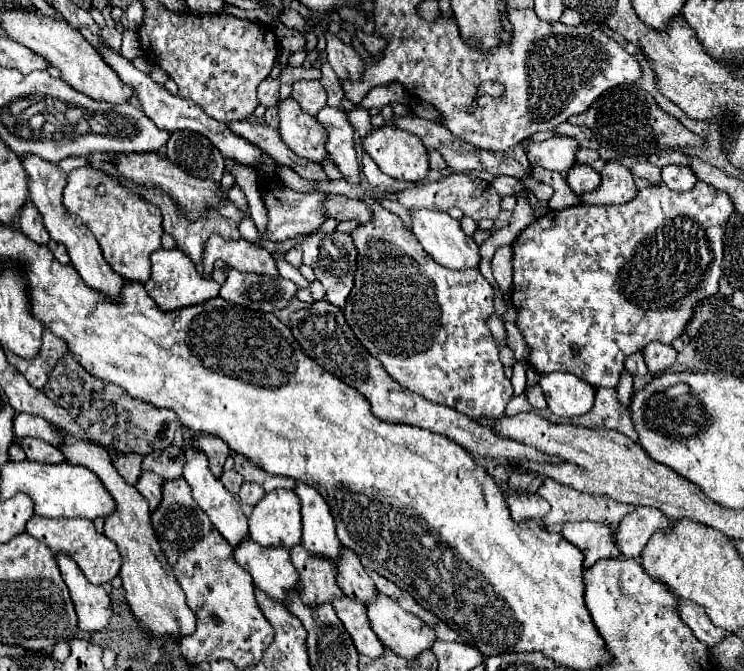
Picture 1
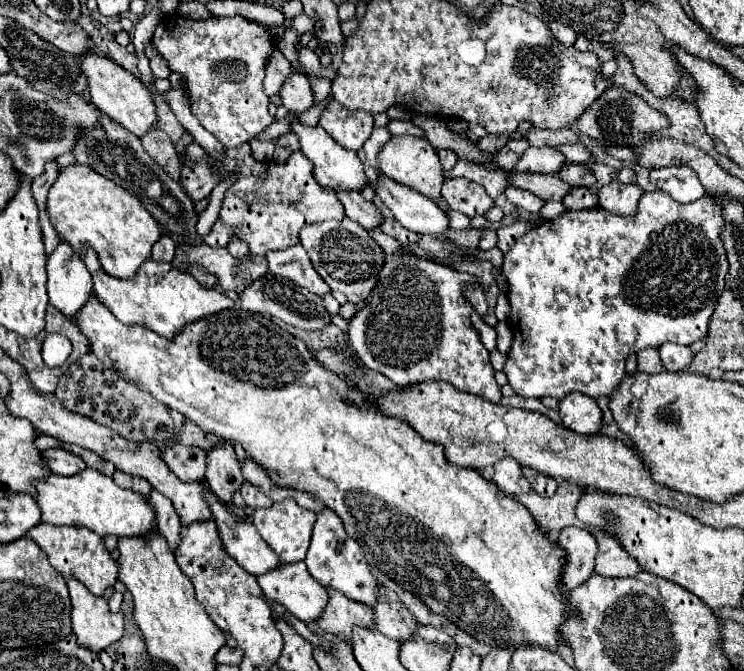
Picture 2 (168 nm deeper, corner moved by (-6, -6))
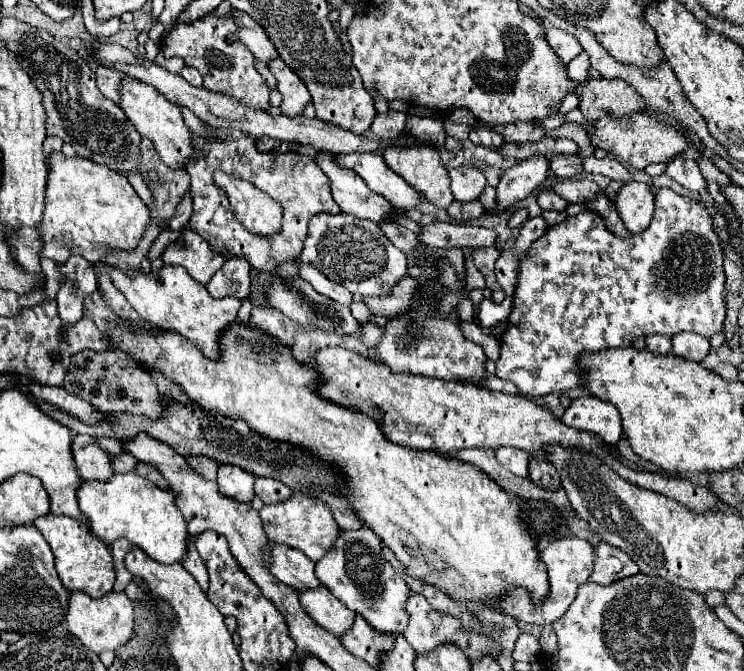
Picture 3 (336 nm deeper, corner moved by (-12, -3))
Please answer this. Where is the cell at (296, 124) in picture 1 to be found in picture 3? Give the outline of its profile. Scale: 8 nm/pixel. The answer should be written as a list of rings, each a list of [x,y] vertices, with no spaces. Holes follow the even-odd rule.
[[[318,151],[314,161],[330,179],[332,197],[344,213],[352,213],[374,223],[382,219],[392,219],[392,215],[388,215],[392,205],[378,193],[370,191],[368,185],[364,185],[364,179],[356,175],[352,169],[340,167],[332,153]]]

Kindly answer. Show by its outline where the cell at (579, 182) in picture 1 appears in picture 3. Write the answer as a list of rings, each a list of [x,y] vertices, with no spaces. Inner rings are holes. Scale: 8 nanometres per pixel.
[[[554,155],[550,157],[550,169],[560,179],[572,179],[584,171],[578,155]]]

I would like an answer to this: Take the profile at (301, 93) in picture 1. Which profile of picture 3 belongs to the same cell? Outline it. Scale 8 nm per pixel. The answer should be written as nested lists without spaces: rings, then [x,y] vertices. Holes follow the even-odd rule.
[[[282,59],[270,61],[268,69],[278,79],[278,91],[284,97],[284,101],[280,105],[282,113],[288,117],[302,115],[304,107],[310,103],[310,93],[308,93],[306,85],[300,81],[300,77]]]

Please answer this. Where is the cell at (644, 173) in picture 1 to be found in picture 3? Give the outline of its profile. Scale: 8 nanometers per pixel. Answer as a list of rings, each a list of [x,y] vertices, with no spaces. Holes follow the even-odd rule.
[[[586,157],[586,159],[582,159],[582,163],[584,163],[584,171],[588,171],[588,173],[602,173],[602,175],[616,179],[616,181],[622,181],[622,183],[632,181],[632,173],[616,159]]]

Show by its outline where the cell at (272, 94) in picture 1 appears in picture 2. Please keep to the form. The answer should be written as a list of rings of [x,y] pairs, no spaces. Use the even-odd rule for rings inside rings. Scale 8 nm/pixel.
[[[274,48],[270,60],[266,62],[266,78],[264,78],[266,94],[276,96],[280,92],[280,86],[290,74],[292,74],[292,64],[284,58],[284,54],[278,48]]]

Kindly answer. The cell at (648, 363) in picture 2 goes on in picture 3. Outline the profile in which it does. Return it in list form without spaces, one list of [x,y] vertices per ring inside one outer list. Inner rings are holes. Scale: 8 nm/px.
[[[652,335],[646,339],[646,349],[654,355],[668,355],[670,353],[670,337]]]

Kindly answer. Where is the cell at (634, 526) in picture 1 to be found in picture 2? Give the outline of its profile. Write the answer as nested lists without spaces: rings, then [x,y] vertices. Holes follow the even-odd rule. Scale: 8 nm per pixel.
[[[600,532],[596,534],[598,540],[598,556],[594,560],[594,574],[600,576],[634,576],[638,572],[636,560],[626,556],[626,552],[620,548],[620,544]]]

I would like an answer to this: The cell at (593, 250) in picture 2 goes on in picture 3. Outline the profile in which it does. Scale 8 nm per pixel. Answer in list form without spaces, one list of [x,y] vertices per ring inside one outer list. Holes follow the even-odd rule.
[[[660,187],[656,193],[656,211],[654,211],[654,219],[652,223],[640,231],[640,233],[630,233],[628,237],[620,237],[616,233],[612,233],[604,219],[594,213],[594,211],[582,211],[576,217],[568,217],[558,225],[552,225],[544,231],[544,235],[540,239],[536,239],[530,249],[524,251],[524,255],[518,261],[518,283],[516,283],[516,291],[514,291],[514,305],[512,305],[512,313],[508,317],[508,329],[504,333],[504,337],[500,339],[502,345],[502,355],[496,361],[496,375],[504,381],[512,381],[520,393],[528,393],[532,397],[542,397],[548,393],[562,393],[574,387],[584,387],[586,379],[584,379],[584,369],[580,367],[580,357],[584,353],[598,353],[604,349],[614,349],[614,347],[630,347],[632,341],[636,337],[648,337],[648,335],[676,335],[682,331],[692,331],[698,333],[706,339],[710,339],[712,335],[720,333],[724,327],[724,313],[726,313],[726,303],[724,303],[724,249],[722,243],[718,239],[718,235],[712,229],[712,217],[708,215],[706,207],[692,199],[692,197],[684,197],[674,193],[668,187]]]

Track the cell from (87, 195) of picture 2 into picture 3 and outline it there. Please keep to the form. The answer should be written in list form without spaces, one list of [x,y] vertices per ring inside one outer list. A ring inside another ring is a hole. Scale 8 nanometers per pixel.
[[[54,153],[50,157],[50,173],[44,203],[44,221],[40,223],[40,233],[44,233],[42,257],[50,257],[56,263],[64,263],[72,253],[82,255],[90,263],[102,263],[106,255],[134,251],[150,225],[150,209],[144,205],[144,201],[138,197],[138,193],[132,189],[126,177],[114,173],[106,165],[96,165],[94,161],[82,157],[66,157],[64,153]]]

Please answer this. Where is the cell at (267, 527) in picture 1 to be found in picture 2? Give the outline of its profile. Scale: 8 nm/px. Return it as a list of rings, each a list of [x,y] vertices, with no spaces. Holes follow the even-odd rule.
[[[294,500],[276,502],[274,506],[270,506],[266,510],[254,510],[252,512],[252,522],[256,524],[258,534],[280,556],[280,560],[284,564],[288,564],[288,562],[300,562],[300,560],[306,558],[306,552],[308,552],[308,546],[310,546],[310,534],[312,534],[314,520],[316,520],[316,514],[310,512],[310,510],[300,508]]]

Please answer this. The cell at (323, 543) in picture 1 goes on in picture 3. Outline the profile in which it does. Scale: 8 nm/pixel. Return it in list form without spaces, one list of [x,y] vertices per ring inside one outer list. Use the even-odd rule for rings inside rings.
[[[350,529],[340,531],[334,541],[334,547],[316,563],[314,567],[320,583],[326,585],[334,597],[338,597],[348,609],[362,615],[370,625],[382,633],[402,635],[408,615],[404,613],[404,601],[410,595],[408,585],[398,577],[392,565],[384,559],[380,537],[372,533],[372,529]]]

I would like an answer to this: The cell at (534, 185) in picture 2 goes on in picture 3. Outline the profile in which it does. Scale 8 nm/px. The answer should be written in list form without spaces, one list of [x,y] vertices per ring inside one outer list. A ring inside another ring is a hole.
[[[572,179],[572,181],[556,181],[554,185],[550,185],[550,189],[554,193],[558,193],[562,199],[566,199],[568,203],[584,203],[588,199],[592,199],[600,187],[594,181],[588,179]]]

